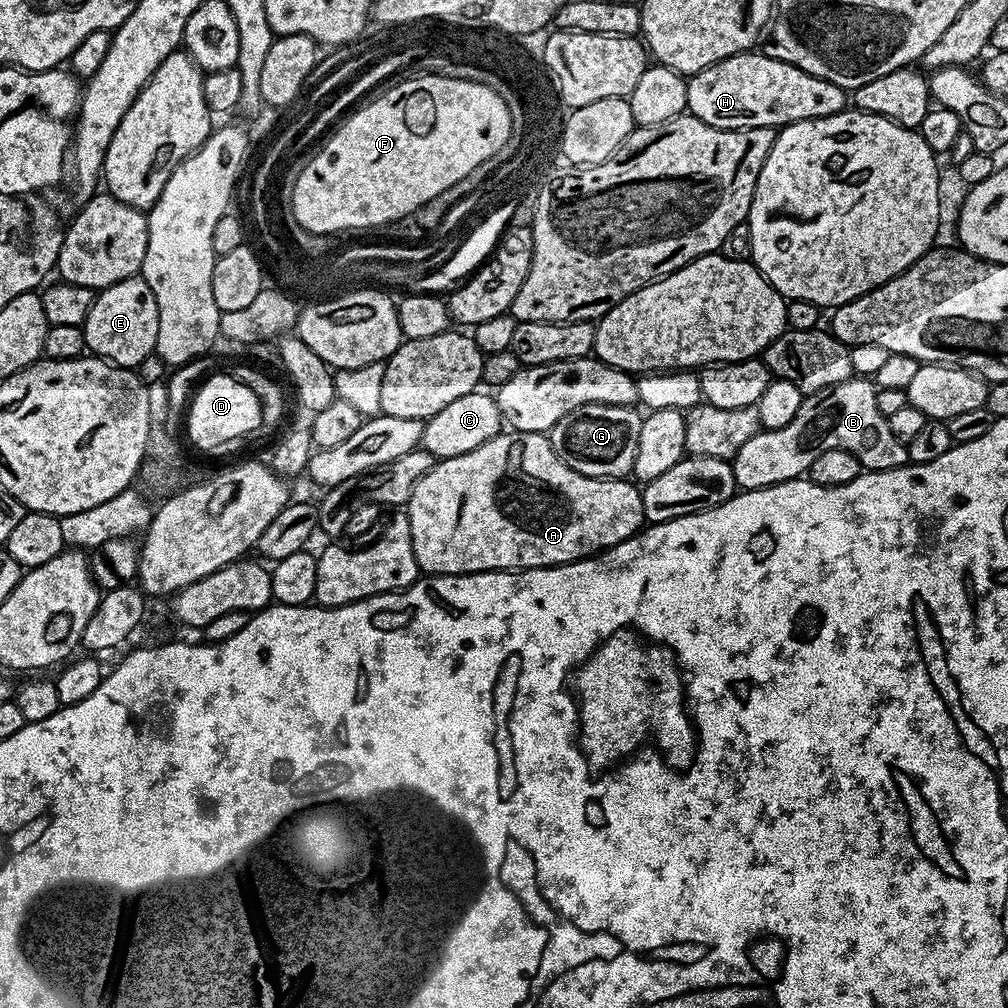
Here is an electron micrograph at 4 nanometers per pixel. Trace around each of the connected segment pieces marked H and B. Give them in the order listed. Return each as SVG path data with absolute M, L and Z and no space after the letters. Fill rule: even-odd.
M745 50L736 56L727 56L724 60L704 68L688 80L687 111L706 122L712 128L739 130L742 128L775 128L785 124L793 124L799 120L817 120L819 116L833 116L845 111L850 96L847 91L834 82L826 82L822 78L814 78L798 66L790 66L786 62L776 60L773 56L764 55L760 50Z
M853 378L846 382L838 382L838 386L830 386L826 390L818 390L805 395L802 406L798 406L798 414L787 426L778 430L763 429L750 442L738 450L738 454L731 460L737 489L769 488L787 480L799 480L808 471L808 467L818 458L818 454L826 454L826 450L846 450L858 458L861 469L869 472L885 472L900 468L909 463L908 445L894 438L888 425L888 417L882 415L876 405L877 387L871 379Z

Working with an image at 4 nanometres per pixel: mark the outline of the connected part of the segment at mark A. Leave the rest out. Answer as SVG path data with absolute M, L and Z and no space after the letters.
M501 431L499 436L490 438L490 442L482 442L478 450L470 450L470 454L458 454L458 458L436 460L426 475L414 486L414 494L408 499L406 511L410 530L414 558L418 562L421 573L434 576L468 576L471 572L499 572L501 570L523 570L526 568L553 568L559 564L573 564L575 560L586 560L589 556L600 553L628 540L645 527L644 507L642 506L641 489L628 478L594 478L586 474L578 474L578 470L570 470L562 458L552 449L551 439L543 432Z

